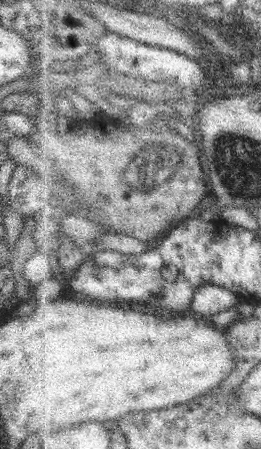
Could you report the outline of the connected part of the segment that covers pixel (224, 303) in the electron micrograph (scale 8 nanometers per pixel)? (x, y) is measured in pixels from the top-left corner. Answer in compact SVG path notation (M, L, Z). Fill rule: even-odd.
M205 284L197 289L197 293L192 303L192 312L199 316L210 318L221 311L233 309L237 303L241 302L234 291L215 284Z

